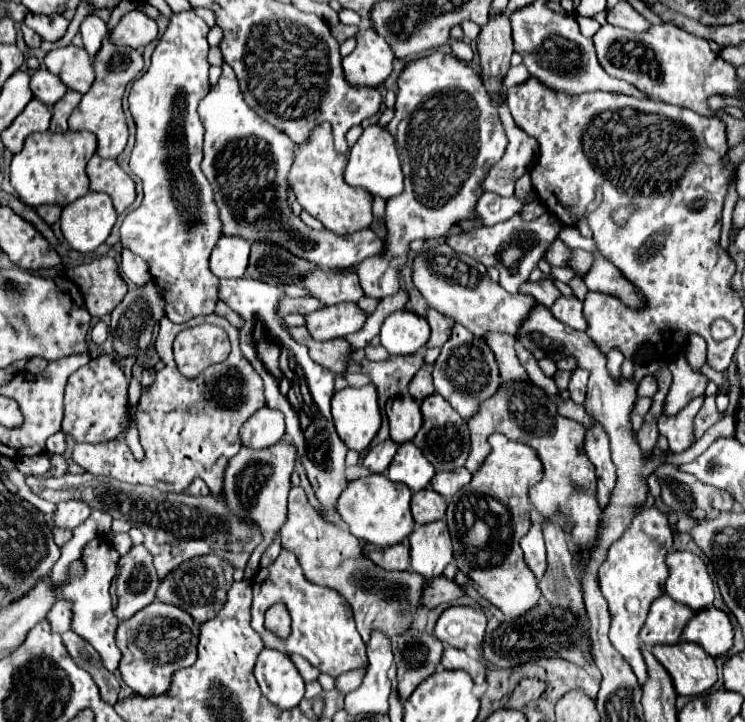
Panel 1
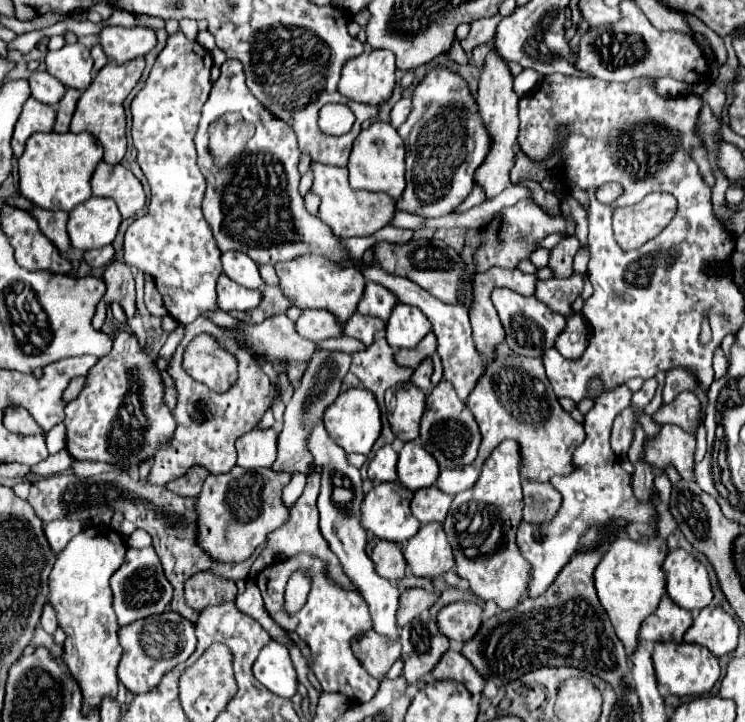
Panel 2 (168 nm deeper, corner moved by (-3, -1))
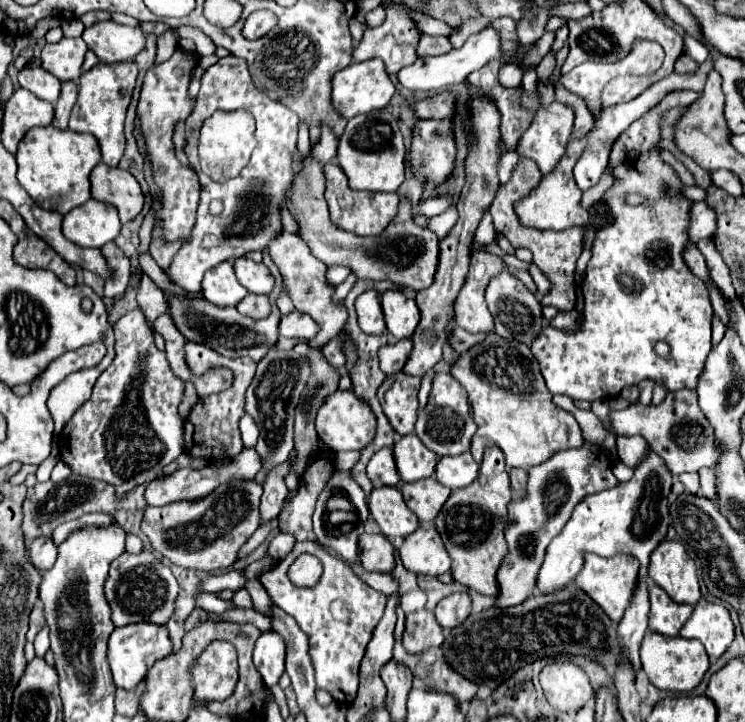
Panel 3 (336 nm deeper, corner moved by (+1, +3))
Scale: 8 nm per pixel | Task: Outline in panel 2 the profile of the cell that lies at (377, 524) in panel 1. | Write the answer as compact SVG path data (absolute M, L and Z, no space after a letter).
M379 482L375 484L361 502L361 526L371 532L375 538L387 540L387 542L407 542L411 536L419 530L419 520L411 514L411 498L413 492L409 492L401 482Z

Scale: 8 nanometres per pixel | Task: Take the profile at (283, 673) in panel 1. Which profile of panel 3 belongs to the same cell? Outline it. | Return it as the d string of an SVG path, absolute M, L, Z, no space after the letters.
M263 632L255 642L253 662L263 676L265 684L271 688L279 682L285 672L285 646L277 632Z

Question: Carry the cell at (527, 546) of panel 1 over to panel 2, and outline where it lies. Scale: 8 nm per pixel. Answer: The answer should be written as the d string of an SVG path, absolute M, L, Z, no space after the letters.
M621 384L615 386L613 390L607 390L595 400L595 406L589 410L589 414L585 414L583 422L587 438L573 452L573 464L577 466L577 470L567 476L551 478L551 484L563 496L559 514L549 524L533 526L521 522L517 530L517 544L521 548L521 554L531 564L531 576L533 576L529 586L531 598L543 594L543 590L547 590L553 584L559 570L575 554L583 534L587 534L587 530L591 530L593 526L599 526L613 516L627 516L627 521L634 524L634 531L628 531L628 536L632 540L638 540L646 533L648 522L659 519L659 513L651 505L639 504L635 500L631 490L631 474L627 474L621 468L619 460L615 458L615 452L609 446L613 420L621 410L631 406L631 396L633 392L625 384Z

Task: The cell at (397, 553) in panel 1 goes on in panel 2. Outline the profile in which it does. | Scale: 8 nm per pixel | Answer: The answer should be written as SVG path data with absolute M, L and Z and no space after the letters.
M371 540L367 544L367 556L373 560L375 570L387 580L401 580L405 574L405 556L403 546L383 540Z

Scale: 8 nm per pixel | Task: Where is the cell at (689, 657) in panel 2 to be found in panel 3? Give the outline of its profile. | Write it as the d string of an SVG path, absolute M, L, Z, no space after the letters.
M647 632L641 642L641 666L653 686L671 692L691 692L707 672L709 660L701 642L685 640L681 636L663 638L663 634Z

